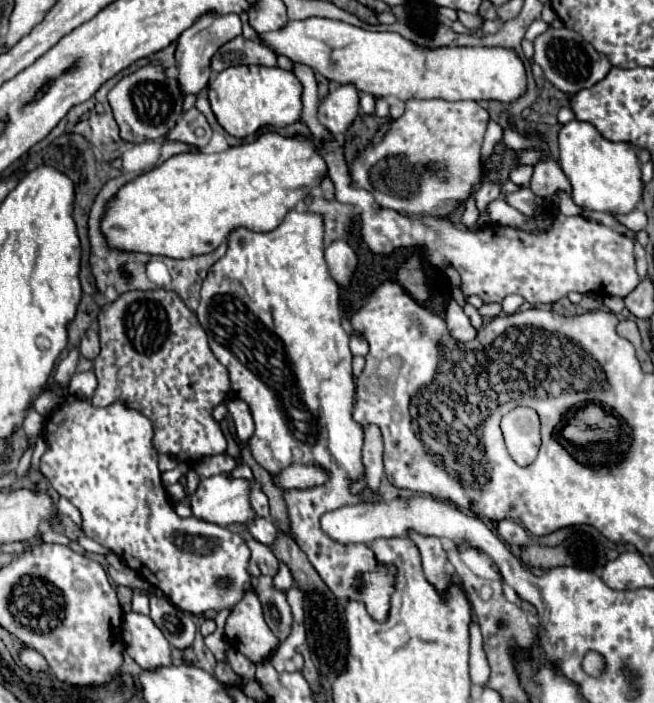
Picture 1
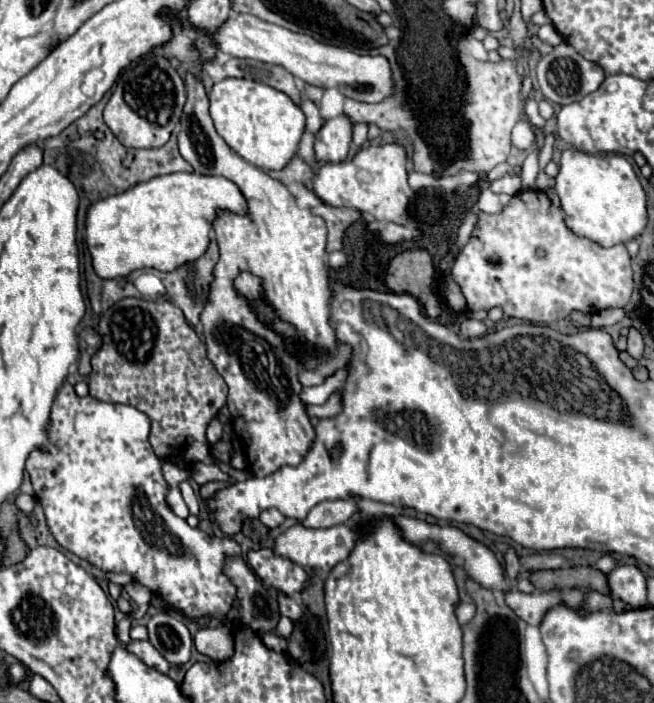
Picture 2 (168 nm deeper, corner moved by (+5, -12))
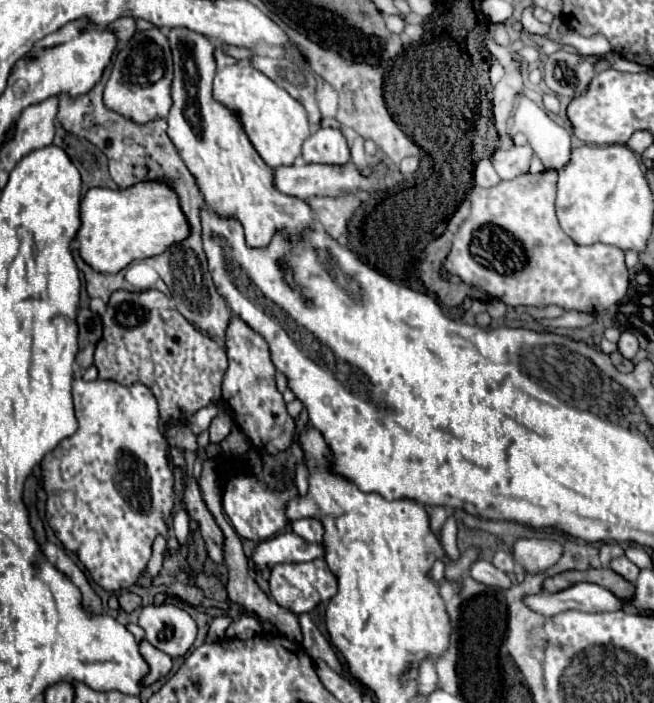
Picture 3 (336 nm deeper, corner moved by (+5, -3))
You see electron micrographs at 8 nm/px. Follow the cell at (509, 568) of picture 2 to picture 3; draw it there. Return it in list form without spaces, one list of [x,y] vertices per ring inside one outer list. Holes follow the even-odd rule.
[[[497,551],[493,555],[493,565],[505,573],[513,573],[513,569],[515,569],[515,563],[513,563],[513,557],[509,551]]]

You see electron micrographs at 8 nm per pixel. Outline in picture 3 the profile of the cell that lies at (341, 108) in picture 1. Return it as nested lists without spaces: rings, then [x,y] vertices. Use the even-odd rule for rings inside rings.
[[[321,127],[303,143],[305,163],[345,165],[349,163],[349,145],[339,129]]]

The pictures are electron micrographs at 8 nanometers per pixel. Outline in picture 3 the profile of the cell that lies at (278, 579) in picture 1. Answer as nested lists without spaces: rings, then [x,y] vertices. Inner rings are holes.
[[[247,615],[235,619],[235,621],[227,627],[227,631],[225,631],[227,637],[237,637],[237,639],[249,639],[249,637],[259,635],[259,633],[261,633],[259,621],[253,619],[253,617],[247,617]]]

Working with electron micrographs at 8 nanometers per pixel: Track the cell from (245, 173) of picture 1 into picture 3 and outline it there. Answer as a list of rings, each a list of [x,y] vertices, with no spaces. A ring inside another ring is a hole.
[[[159,181],[137,183],[129,189],[89,189],[81,201],[79,241],[81,259],[99,273],[119,273],[135,259],[163,253],[169,245],[189,235],[187,219],[179,207],[177,193]]]

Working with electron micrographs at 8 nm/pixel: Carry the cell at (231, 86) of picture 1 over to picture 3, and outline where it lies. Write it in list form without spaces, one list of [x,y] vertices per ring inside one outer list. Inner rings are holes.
[[[235,63],[217,71],[213,91],[217,101],[227,105],[241,117],[247,137],[271,169],[295,163],[295,159],[301,155],[303,141],[311,135],[307,111],[299,101],[295,101],[285,89],[275,85],[267,75],[263,75],[249,63]]]

